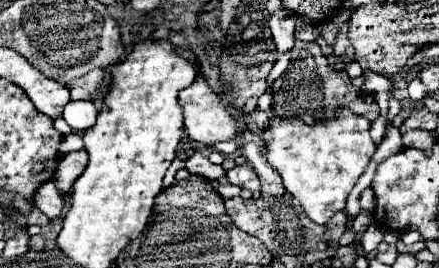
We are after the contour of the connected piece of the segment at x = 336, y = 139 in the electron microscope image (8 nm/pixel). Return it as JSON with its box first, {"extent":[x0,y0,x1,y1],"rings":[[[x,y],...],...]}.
{"extent":[265,110,375,224],"rings":[[[343,110],[341,114],[337,114],[335,120],[331,122],[319,122],[319,124],[305,124],[303,120],[275,120],[269,126],[269,132],[265,134],[265,156],[269,160],[269,164],[281,174],[283,178],[283,186],[295,194],[295,198],[299,198],[303,210],[307,212],[307,216],[317,222],[317,224],[325,224],[329,222],[329,218],[345,208],[347,196],[353,190],[357,178],[365,172],[373,152],[375,152],[375,144],[369,136],[369,126],[371,122],[367,122],[365,118],[359,118],[357,114]]]}

